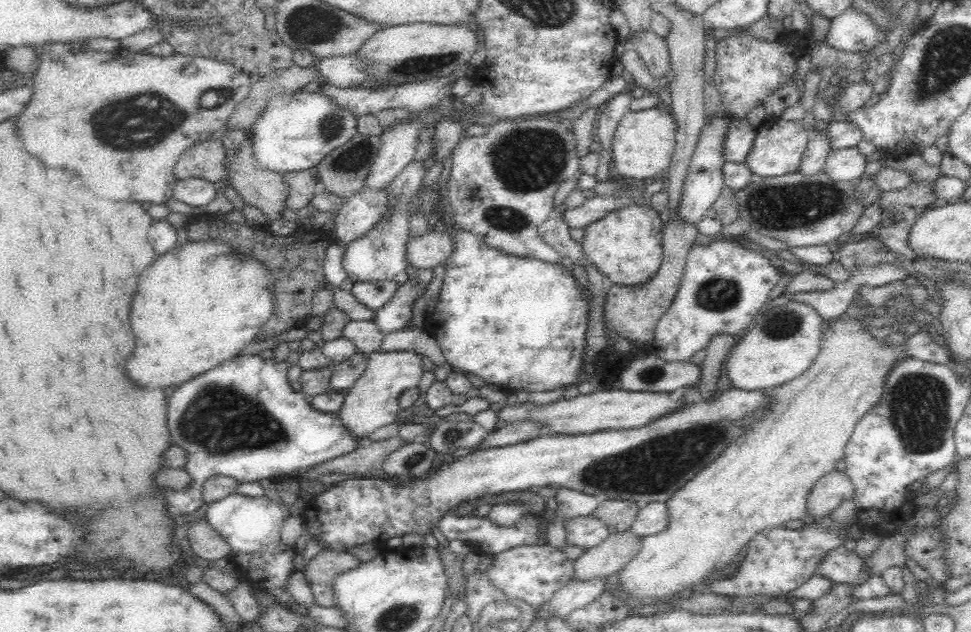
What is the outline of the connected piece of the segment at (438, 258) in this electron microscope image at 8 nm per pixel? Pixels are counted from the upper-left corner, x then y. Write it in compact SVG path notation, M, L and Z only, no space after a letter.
M431 226L422 236L411 236L405 242L406 263L416 269L434 269L453 251L453 240L450 230L435 231Z

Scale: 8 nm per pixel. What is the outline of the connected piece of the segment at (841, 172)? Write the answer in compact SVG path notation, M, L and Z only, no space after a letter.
M858 147L836 148L829 152L823 171L832 180L858 180L865 166L866 159Z

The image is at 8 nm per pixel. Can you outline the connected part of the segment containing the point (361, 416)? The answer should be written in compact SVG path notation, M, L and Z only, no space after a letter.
M372 352L368 353L368 366L358 380L346 391L344 404L339 409L340 421L355 438L367 438L378 428L392 424L401 411L398 397L408 389L417 387L424 374L421 356L414 352Z

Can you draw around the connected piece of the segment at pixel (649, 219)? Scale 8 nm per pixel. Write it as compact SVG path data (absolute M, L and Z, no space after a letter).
M631 204L621 209L606 213L606 216L585 226L585 233L581 239L581 247L588 263L596 266L610 284L636 286L646 284L650 278L656 276L663 257L663 225L661 214L653 211L649 205Z

